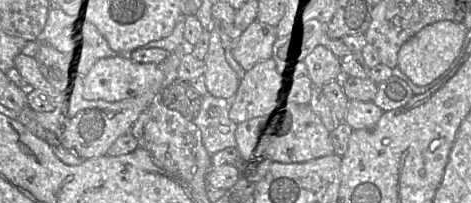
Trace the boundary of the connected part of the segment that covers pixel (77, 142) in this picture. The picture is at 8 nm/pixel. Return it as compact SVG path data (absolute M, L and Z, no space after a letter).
M72 69L72 79L63 88L54 89L55 108L36 112L35 119L56 135L63 146L73 149L83 160L107 155L108 149L120 136L127 134L140 114L157 101L158 93L117 101L89 100L82 95L83 77Z

